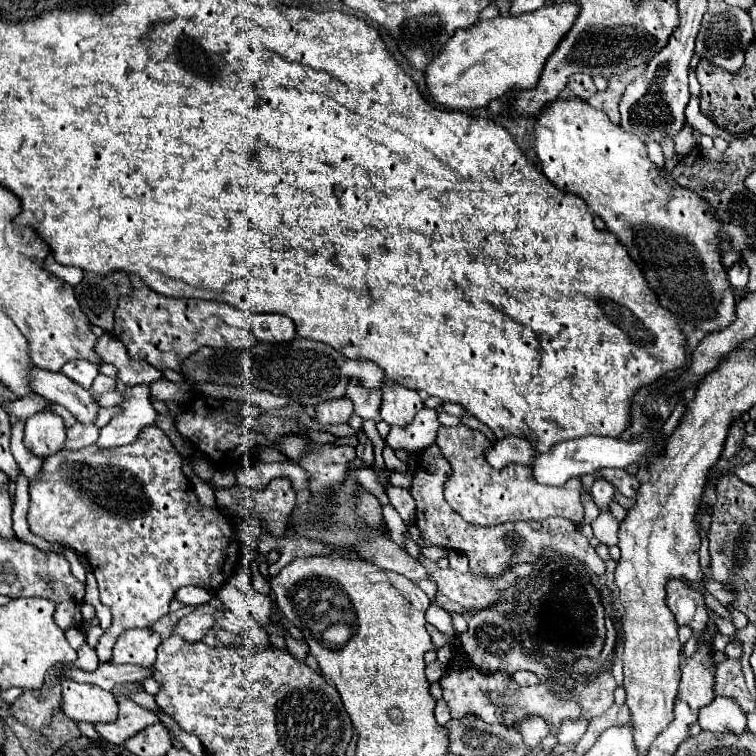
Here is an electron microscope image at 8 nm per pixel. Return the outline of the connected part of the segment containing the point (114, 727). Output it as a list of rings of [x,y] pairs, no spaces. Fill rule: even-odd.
[[[119,696],[117,702],[119,702],[119,718],[115,722],[95,726],[95,730],[113,744],[123,744],[127,738],[159,722],[159,718],[151,710],[139,706],[127,696]]]

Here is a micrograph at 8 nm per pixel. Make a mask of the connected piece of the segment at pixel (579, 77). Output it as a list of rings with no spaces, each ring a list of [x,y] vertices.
[[[573,74],[573,76],[569,78],[567,88],[571,90],[573,96],[583,98],[583,100],[591,98],[591,96],[597,92],[597,88],[593,86],[593,80],[591,80],[587,74]]]

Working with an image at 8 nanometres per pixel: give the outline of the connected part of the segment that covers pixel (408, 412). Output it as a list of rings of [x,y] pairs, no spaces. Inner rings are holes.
[[[391,380],[383,386],[381,418],[389,426],[409,426],[413,416],[423,408],[423,400],[417,392],[403,388]]]

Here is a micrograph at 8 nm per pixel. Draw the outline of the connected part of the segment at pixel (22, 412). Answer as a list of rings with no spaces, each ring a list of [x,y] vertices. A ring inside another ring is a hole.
[[[33,394],[14,402],[3,402],[1,406],[9,415],[16,415],[20,420],[25,421],[34,413],[44,410],[49,403],[51,402],[43,397]]]

